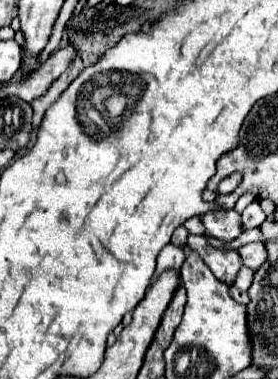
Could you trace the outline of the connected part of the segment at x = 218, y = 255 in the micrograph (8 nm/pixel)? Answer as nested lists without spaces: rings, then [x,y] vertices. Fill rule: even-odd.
[[[189,235],[189,246],[199,252],[203,262],[209,266],[213,276],[225,284],[233,284],[239,268],[243,266],[237,250],[213,248],[202,235]]]

